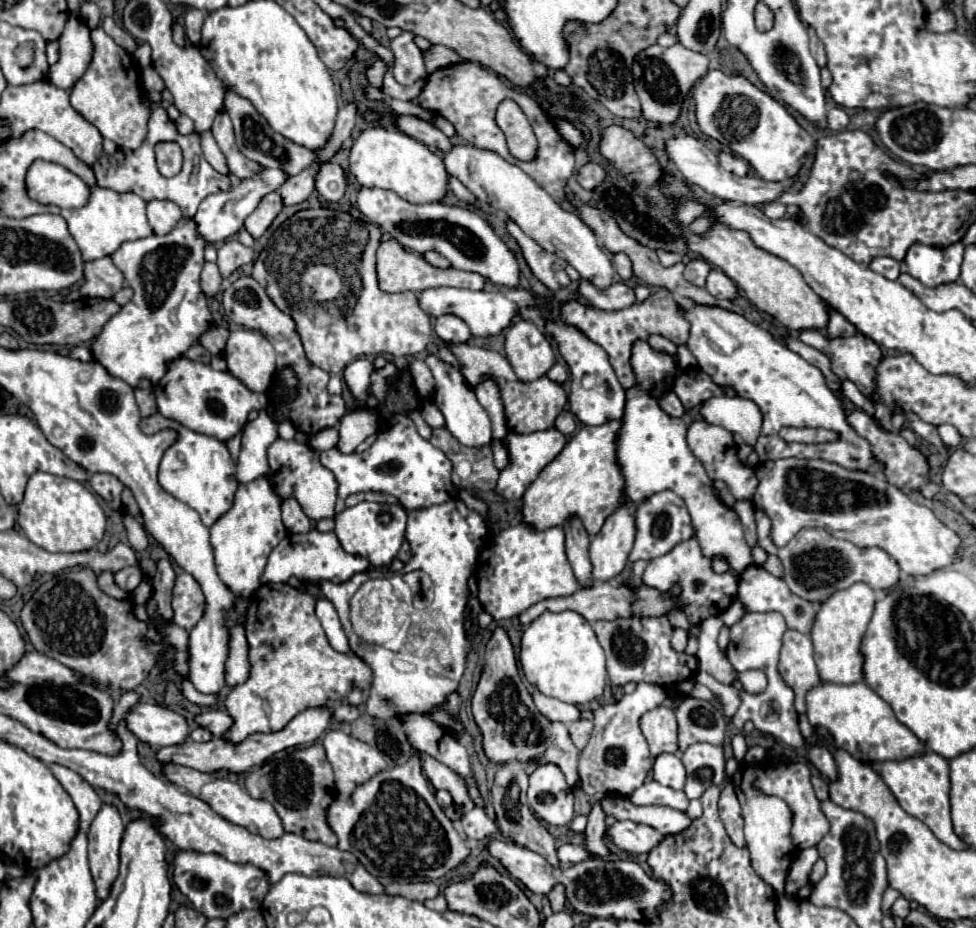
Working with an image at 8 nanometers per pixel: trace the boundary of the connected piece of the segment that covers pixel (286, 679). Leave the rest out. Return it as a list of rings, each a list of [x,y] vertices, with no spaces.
[[[263,584],[261,588],[253,592],[253,596],[249,598],[245,632],[247,632],[247,642],[249,642],[251,674],[247,682],[235,686],[225,698],[225,710],[233,718],[233,726],[223,736],[227,742],[241,744],[251,734],[277,732],[285,728],[287,722],[293,716],[297,716],[301,710],[341,700],[347,696],[347,692],[353,686],[359,686],[363,690],[363,688],[369,688],[373,680],[371,668],[359,656],[339,654],[329,646],[327,636],[321,628],[321,622],[315,616],[315,598],[289,584]]]

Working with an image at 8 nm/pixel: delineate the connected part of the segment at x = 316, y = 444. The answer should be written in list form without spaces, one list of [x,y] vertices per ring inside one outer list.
[[[325,428],[325,430],[321,430],[321,432],[317,432],[315,436],[311,436],[311,440],[309,440],[309,444],[315,448],[315,450],[331,450],[335,444],[337,444],[337,438],[339,438],[339,434],[337,434],[337,428]]]

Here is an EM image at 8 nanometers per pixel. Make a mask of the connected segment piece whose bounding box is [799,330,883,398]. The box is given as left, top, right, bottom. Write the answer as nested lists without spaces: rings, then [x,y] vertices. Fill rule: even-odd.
[[[801,330],[799,332],[799,340],[819,352],[823,352],[829,360],[831,360],[831,370],[841,378],[841,380],[851,380],[859,392],[869,398],[875,390],[875,372],[877,372],[877,366],[881,364],[883,360],[883,354],[879,350],[879,346],[863,336],[861,332],[857,332],[857,336],[843,336],[843,338],[827,338],[823,336],[819,330]]]

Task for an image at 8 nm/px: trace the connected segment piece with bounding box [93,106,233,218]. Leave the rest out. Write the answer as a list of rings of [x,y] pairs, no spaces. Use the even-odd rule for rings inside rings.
[[[155,106],[153,112],[151,112],[151,118],[149,118],[149,132],[147,132],[147,140],[137,148],[137,150],[123,150],[119,148],[115,154],[103,154],[99,158],[99,162],[93,166],[93,172],[95,172],[95,178],[97,178],[97,186],[101,188],[111,188],[115,192],[135,192],[139,198],[143,198],[145,202],[151,202],[151,200],[171,200],[175,202],[181,210],[183,210],[183,216],[187,218],[193,218],[199,204],[209,196],[209,194],[215,194],[215,192],[225,192],[231,188],[233,180],[231,178],[225,178],[221,176],[219,172],[215,172],[207,160],[203,158],[203,152],[201,152],[201,142],[199,142],[199,136],[197,134],[189,134],[189,136],[181,136],[173,122],[167,118],[167,112],[165,108],[161,106]],[[159,142],[177,142],[183,150],[183,168],[177,176],[173,178],[165,178],[159,174],[157,170],[157,162],[155,162],[155,146]]]

